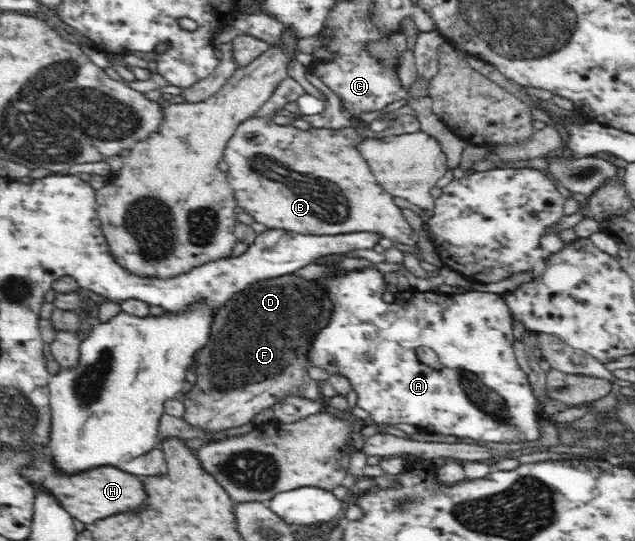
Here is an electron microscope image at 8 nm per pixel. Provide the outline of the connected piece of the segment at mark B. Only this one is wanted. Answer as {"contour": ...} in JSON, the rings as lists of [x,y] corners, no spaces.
{"contour":[[[256,115],[246,119],[237,126],[231,139],[226,143],[222,157],[229,167],[226,177],[233,189],[238,207],[251,215],[254,222],[268,229],[311,235],[377,232],[381,237],[393,241],[396,246],[408,249],[417,246],[419,236],[415,229],[407,223],[394,198],[377,184],[367,160],[357,150],[357,145],[363,139],[353,127],[312,127],[305,131],[295,126],[278,125],[270,118]]]}

